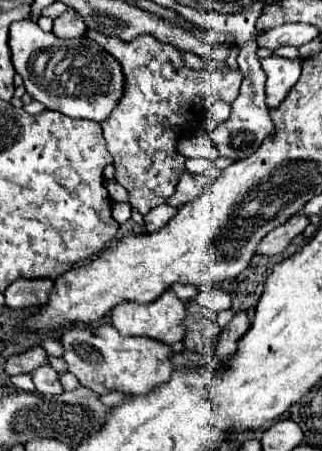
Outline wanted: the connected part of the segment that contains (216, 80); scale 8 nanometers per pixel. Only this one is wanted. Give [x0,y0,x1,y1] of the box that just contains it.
[87,29,243,215]

